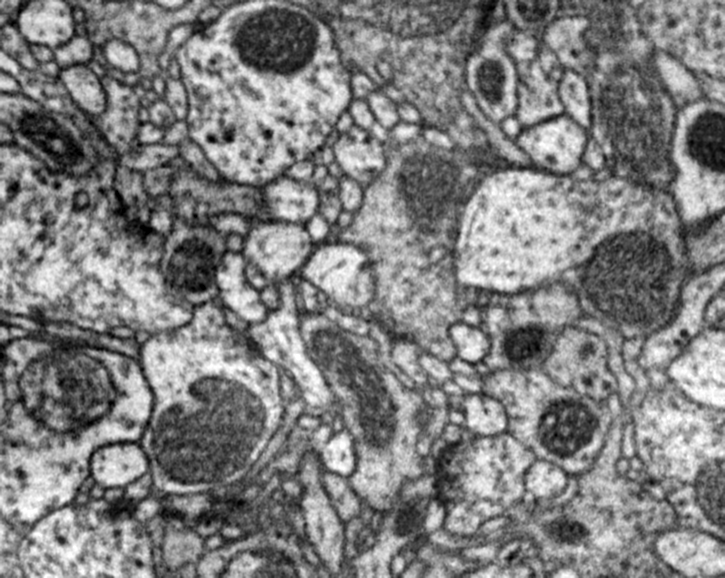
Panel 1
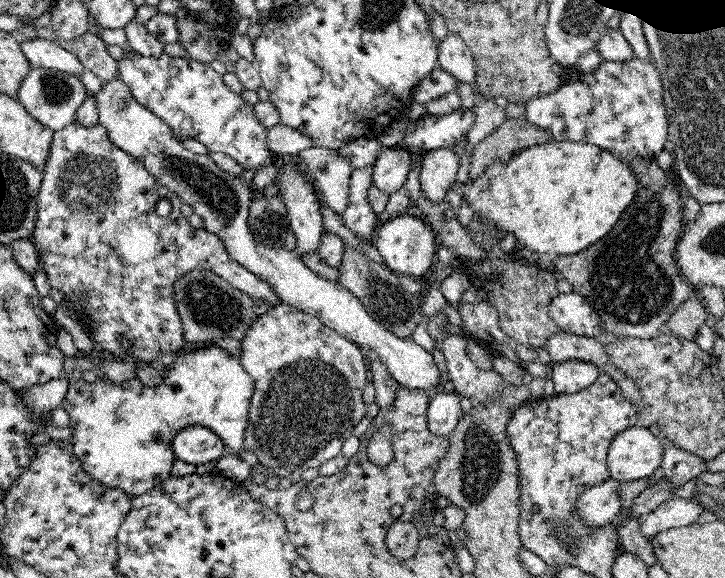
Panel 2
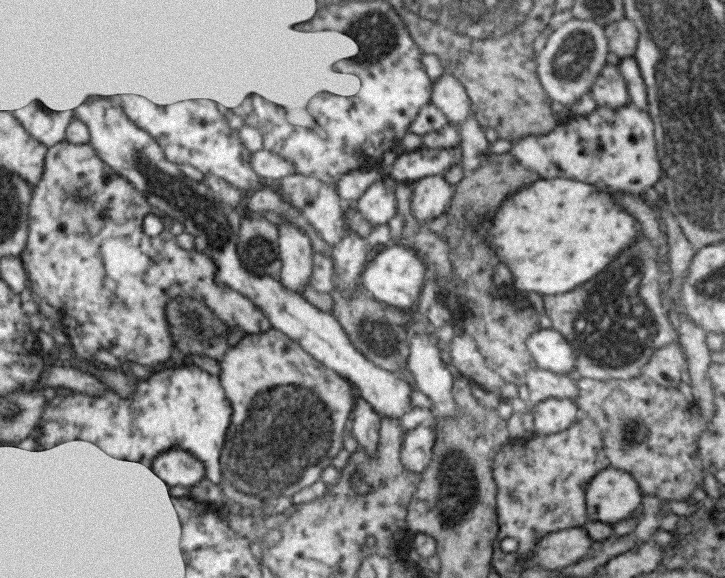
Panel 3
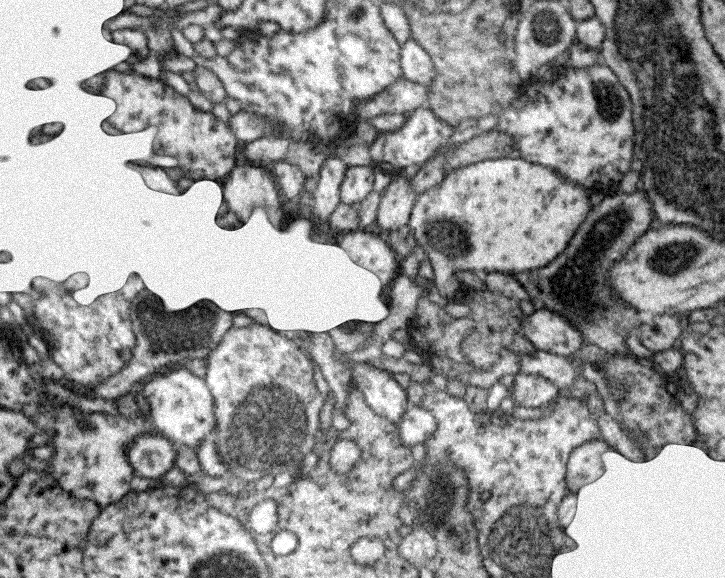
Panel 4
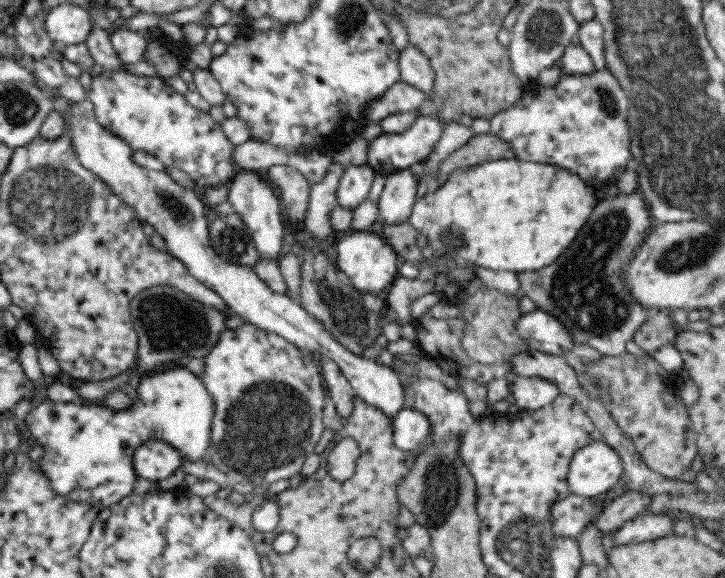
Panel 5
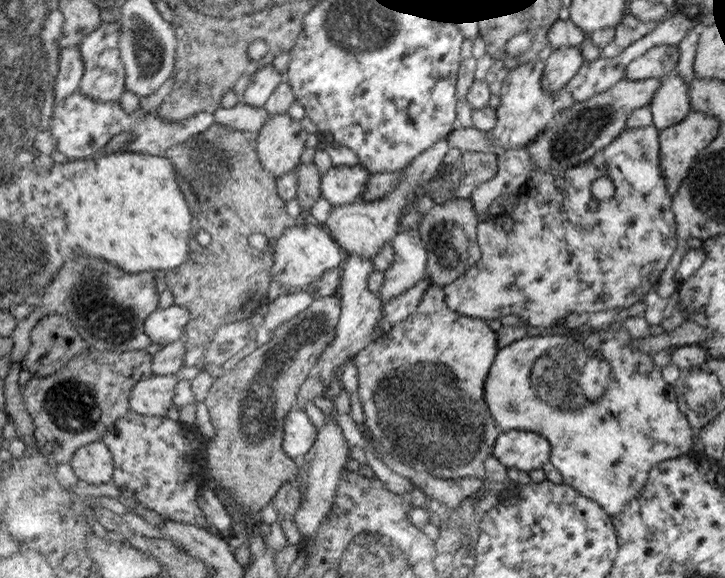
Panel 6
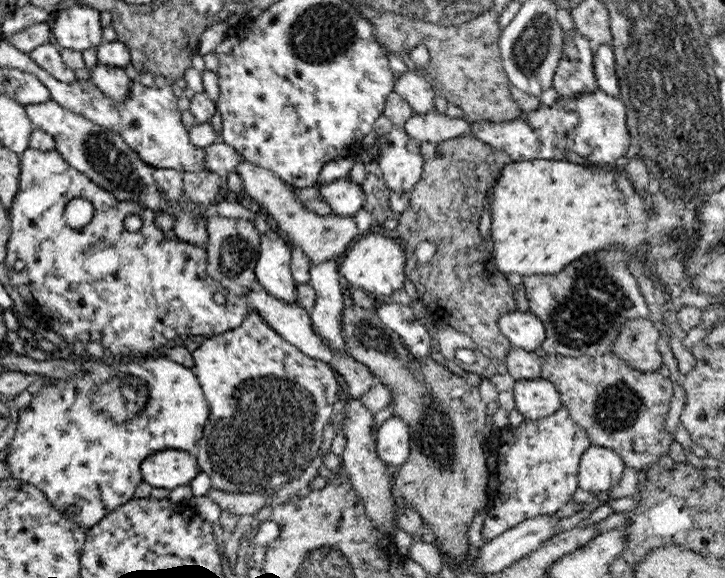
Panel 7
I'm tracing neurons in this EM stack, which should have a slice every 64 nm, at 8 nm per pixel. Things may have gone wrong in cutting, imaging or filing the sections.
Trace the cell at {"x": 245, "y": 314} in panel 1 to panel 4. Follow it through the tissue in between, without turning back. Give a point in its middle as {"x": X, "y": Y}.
{"x": 249, "y": 191}

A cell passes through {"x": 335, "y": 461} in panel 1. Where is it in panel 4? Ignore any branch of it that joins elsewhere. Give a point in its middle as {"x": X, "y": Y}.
{"x": 417, "y": 424}

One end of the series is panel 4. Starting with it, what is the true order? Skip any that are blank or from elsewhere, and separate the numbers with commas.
4, 5, 2, 3, 7, 6, 1

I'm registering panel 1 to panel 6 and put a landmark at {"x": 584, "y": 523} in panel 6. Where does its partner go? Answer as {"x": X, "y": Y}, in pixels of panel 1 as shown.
{"x": 52, "y": 536}

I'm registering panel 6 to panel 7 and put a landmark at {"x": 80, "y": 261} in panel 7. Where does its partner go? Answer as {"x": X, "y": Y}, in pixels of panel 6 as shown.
{"x": 604, "y": 238}

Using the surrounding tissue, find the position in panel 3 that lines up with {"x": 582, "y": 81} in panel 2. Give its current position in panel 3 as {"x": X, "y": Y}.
{"x": 576, "y": 120}

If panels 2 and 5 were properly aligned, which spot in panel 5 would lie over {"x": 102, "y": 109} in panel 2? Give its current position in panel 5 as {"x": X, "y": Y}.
{"x": 63, "y": 128}

